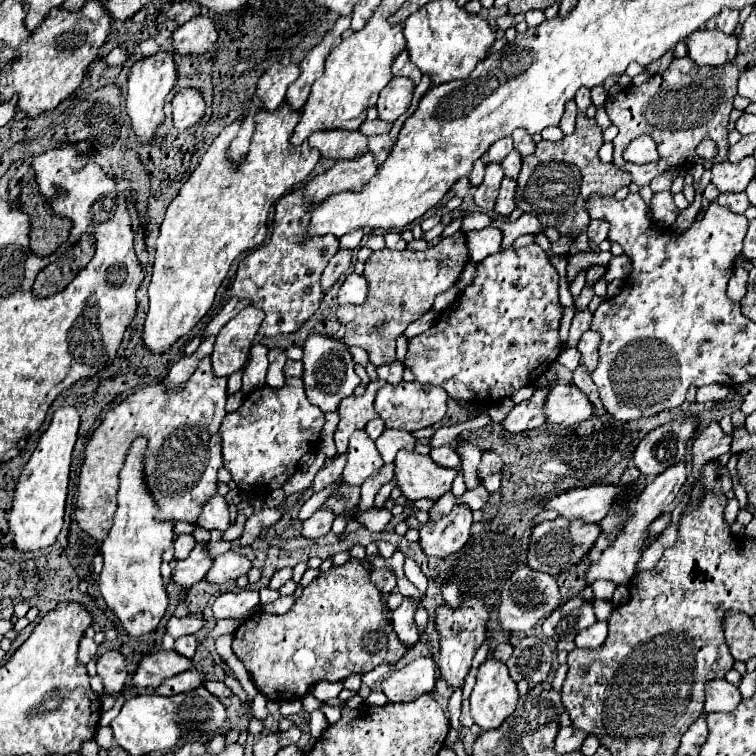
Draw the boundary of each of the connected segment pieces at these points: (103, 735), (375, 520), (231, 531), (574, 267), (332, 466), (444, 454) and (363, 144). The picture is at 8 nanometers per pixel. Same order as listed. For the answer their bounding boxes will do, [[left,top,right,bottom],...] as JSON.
[[95,726,113,750],[357,508,391,532],[223,512,247,540],[567,251,613,284],[313,454,345,492],[431,446,460,468],[309,130,367,160]]

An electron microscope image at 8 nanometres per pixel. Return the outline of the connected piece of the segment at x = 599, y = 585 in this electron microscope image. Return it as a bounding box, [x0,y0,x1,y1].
[591,580,615,600]

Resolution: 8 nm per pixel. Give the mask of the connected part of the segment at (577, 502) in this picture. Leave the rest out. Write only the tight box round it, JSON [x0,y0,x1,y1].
[545,486,621,522]

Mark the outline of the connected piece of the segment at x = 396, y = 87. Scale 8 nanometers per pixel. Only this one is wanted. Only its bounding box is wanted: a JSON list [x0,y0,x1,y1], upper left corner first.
[377,76,415,122]

